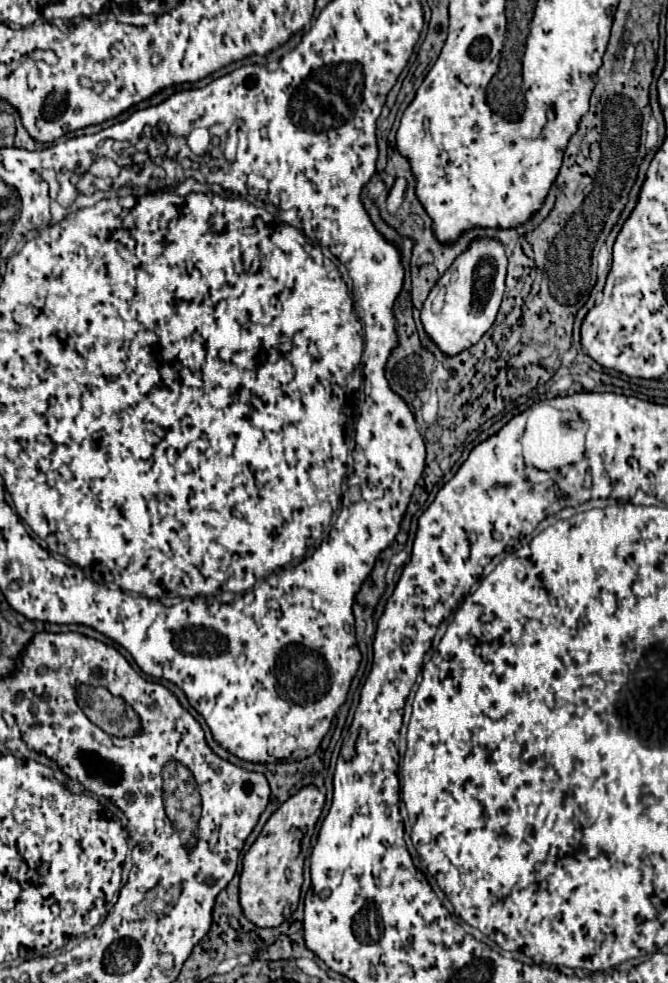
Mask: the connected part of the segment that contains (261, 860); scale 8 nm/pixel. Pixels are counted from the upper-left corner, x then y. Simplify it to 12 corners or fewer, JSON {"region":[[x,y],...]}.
{"region":[[301,787],[245,853],[239,903],[257,927],[297,909],[325,795]]}

